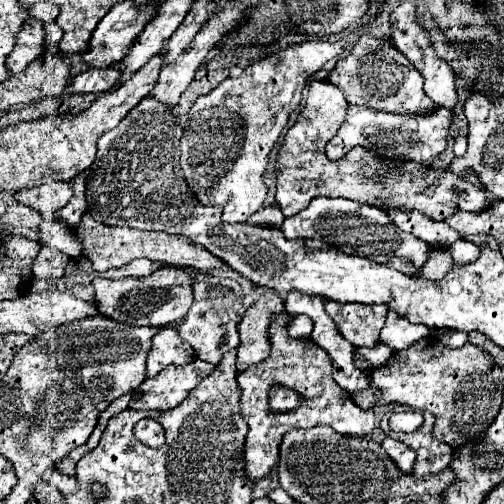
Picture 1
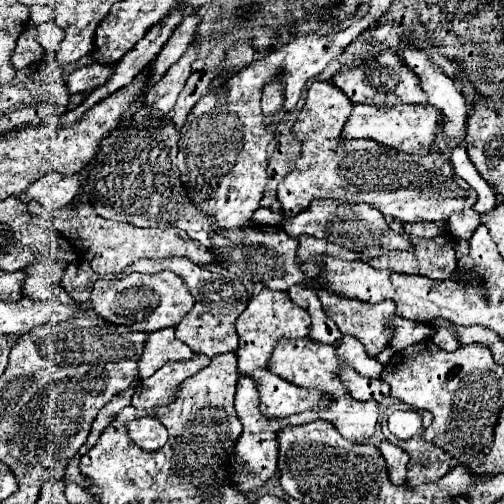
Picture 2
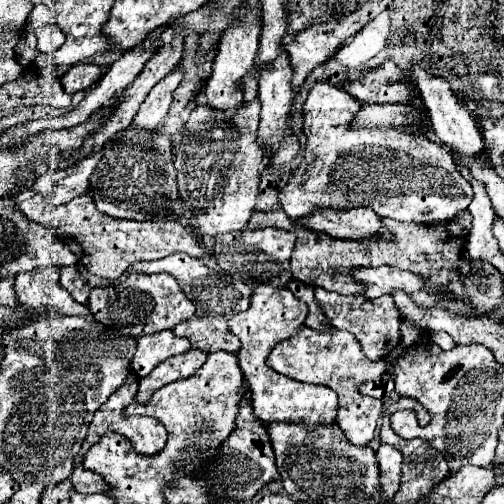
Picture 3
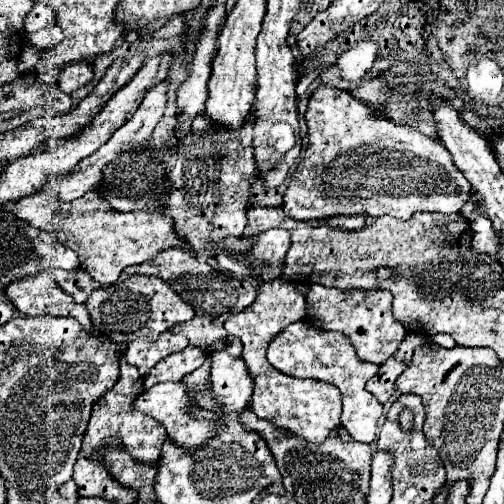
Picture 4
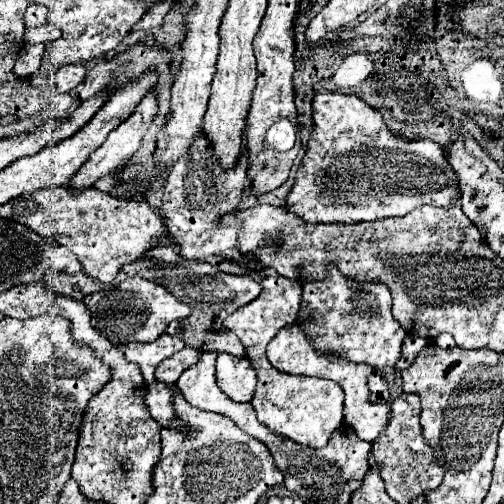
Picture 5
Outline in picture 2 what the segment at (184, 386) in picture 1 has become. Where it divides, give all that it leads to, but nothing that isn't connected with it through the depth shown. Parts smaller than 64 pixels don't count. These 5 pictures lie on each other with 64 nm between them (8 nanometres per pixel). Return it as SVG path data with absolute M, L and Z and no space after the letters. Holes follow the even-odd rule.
M194 354L192 360L186 362L168 362L164 364L156 374L152 374L146 380L140 380L134 388L132 406L150 410L158 406L168 406L172 400L176 400L178 388L186 378L192 378L196 372L206 368L210 364L208 356Z

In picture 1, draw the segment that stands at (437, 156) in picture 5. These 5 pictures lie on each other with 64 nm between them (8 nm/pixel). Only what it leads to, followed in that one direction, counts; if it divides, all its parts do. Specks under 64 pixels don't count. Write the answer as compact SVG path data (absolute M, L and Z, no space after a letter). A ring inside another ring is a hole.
M316 80L308 86L306 106L288 130L276 158L276 202L284 216L298 214L316 196L350 198L362 204L386 202L392 208L420 210L432 220L446 220L454 212L484 212L484 204L492 206L498 200L492 192L474 188L474 184L460 180L448 170L424 168L414 162L382 160L366 148L352 148L346 158L338 162L328 160L324 148L342 126L346 108L348 102L340 88Z

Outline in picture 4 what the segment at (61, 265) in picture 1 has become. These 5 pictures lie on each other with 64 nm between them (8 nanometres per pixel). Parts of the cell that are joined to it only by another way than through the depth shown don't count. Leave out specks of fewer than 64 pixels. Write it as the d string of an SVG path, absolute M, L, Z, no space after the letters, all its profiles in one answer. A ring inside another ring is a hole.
M46 268L36 276L28 276L12 282L6 288L6 294L10 296L16 310L22 312L24 316L44 316L44 314L72 316L86 330L92 330L92 322L86 306L76 304L72 296L60 290L52 268Z

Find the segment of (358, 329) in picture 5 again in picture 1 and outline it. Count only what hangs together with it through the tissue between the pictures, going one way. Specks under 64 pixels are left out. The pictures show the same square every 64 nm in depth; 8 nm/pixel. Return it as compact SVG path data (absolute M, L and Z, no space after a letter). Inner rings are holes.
M334 300L324 302L328 316L334 320L342 336L354 346L372 346L380 342L380 330L388 306L366 306L366 304L336 304Z

